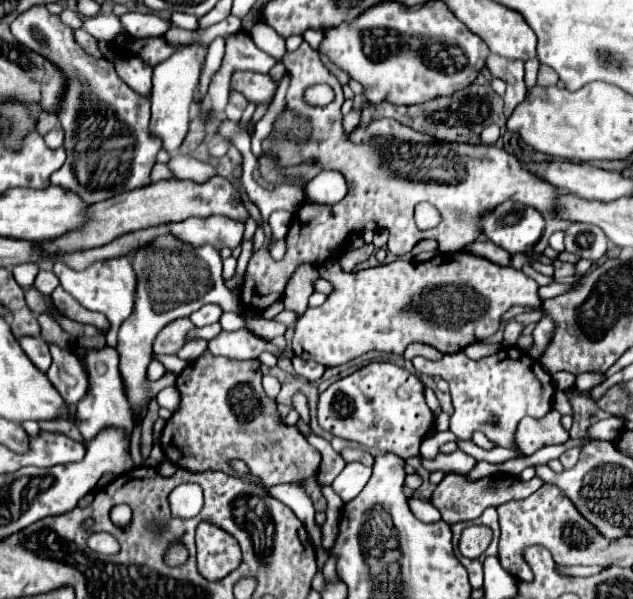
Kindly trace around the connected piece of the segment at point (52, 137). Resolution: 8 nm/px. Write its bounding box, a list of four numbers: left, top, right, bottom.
[46,129,64,149]

